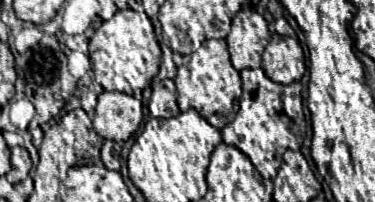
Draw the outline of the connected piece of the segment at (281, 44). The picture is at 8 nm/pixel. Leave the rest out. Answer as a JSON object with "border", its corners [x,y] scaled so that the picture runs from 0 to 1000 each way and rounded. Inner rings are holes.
{"border":[[[733,163],[707,233],[696,332],[733,411],[771,421],[797,401],[813,361],[813,272],[797,203]]]}

